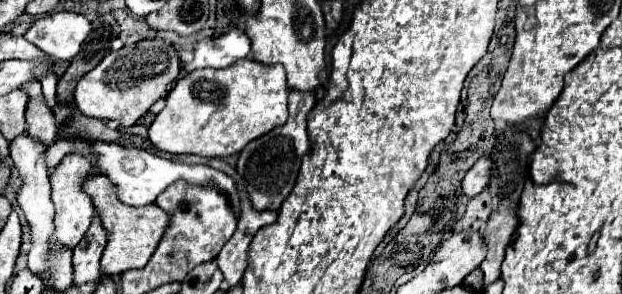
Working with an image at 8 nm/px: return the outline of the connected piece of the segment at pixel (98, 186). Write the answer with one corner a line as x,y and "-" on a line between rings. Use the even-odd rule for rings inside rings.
93,175
85,183
85,191
91,195
93,205
97,207
97,213
101,215
101,223
105,227
107,235
107,247
101,257
101,271
107,275
121,275
127,269
139,269
143,267
151,255
155,253
161,237
165,235
165,229
169,225
169,217
163,213
163,209
155,203
145,207
129,207
119,201
115,195
115,187
111,185
111,179
107,175

